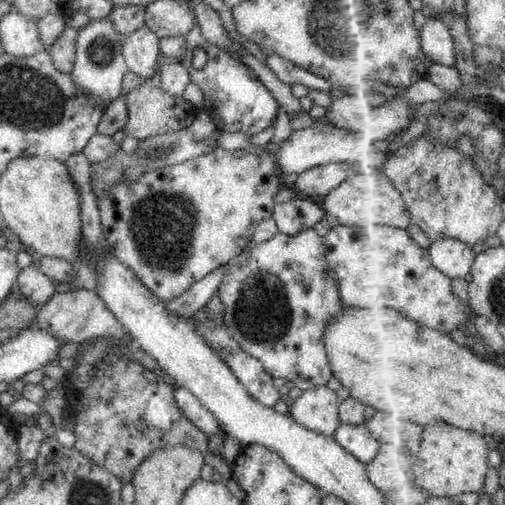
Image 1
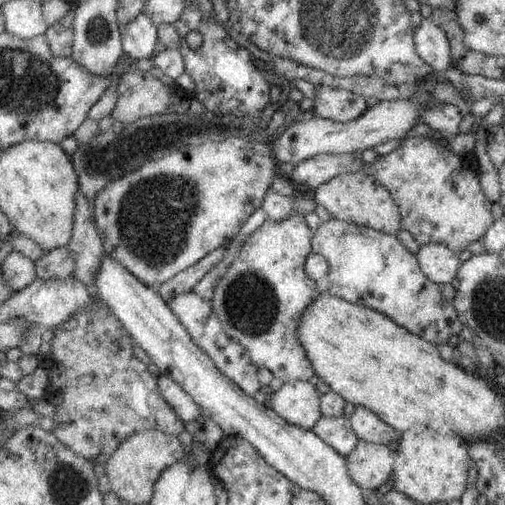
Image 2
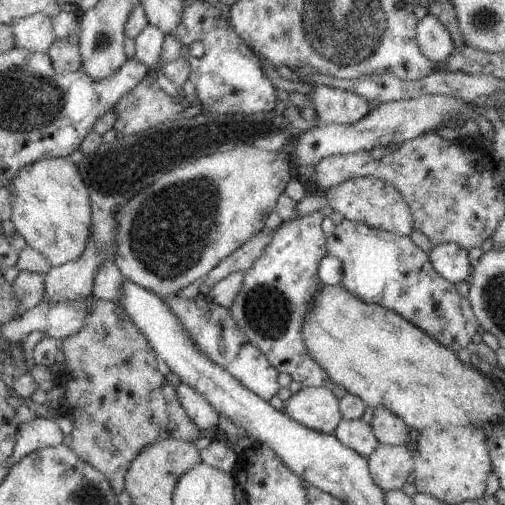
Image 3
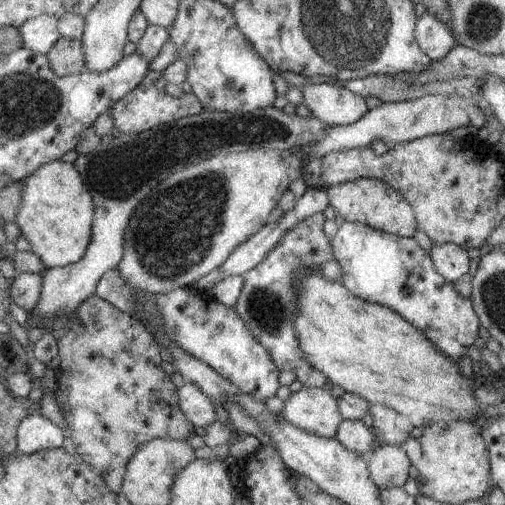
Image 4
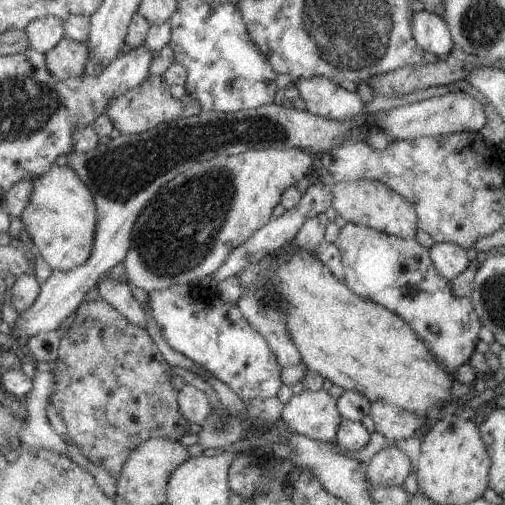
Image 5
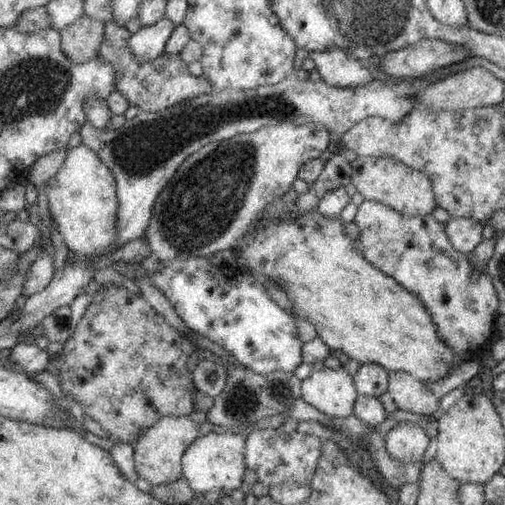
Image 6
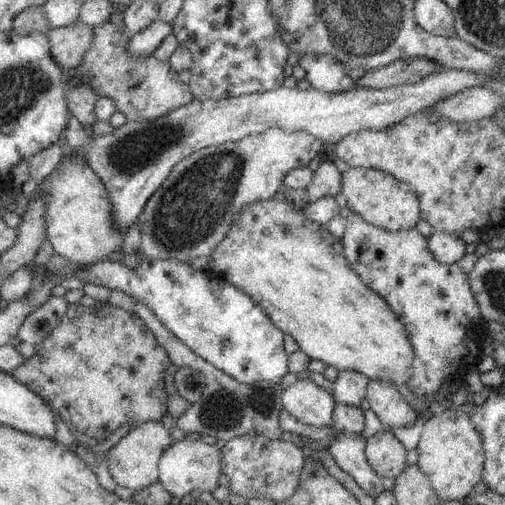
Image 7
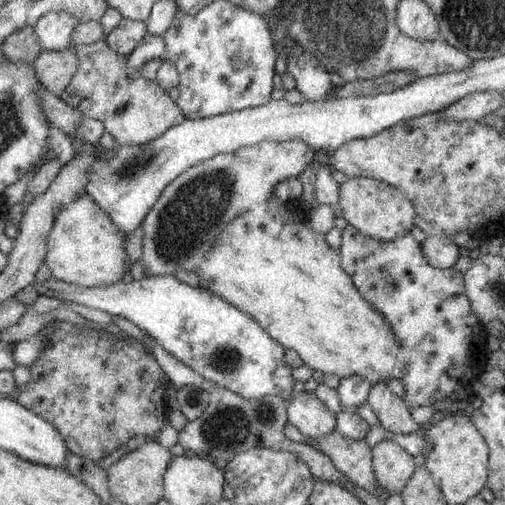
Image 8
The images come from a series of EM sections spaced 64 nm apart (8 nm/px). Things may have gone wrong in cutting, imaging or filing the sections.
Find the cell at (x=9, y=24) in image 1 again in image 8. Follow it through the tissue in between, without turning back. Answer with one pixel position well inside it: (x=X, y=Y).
(x=55, y=30)

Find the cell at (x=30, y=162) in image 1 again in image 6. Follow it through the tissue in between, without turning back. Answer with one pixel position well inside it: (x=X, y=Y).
(x=82, y=200)

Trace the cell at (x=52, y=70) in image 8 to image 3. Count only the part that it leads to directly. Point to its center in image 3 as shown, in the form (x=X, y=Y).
(x=65, y=53)

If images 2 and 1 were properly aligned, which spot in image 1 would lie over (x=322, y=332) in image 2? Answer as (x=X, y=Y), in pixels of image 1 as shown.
(x=338, y=339)

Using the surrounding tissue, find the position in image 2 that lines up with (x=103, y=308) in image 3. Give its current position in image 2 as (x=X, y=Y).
(x=89, y=296)

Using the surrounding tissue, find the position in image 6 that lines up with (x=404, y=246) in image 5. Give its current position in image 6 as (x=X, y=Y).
(x=421, y=222)

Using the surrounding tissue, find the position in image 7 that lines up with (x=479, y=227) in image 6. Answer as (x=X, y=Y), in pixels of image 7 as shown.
(x=463, y=242)

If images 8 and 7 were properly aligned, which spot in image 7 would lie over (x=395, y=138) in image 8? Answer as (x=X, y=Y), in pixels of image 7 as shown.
(x=404, y=131)

